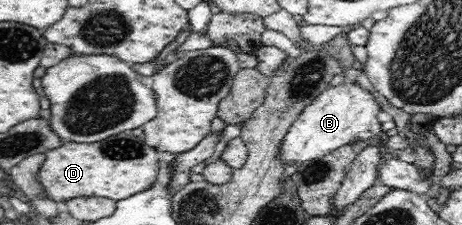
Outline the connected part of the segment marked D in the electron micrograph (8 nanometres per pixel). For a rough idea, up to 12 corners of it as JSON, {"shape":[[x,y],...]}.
{"shape":[[123,132],[45,153],[40,197],[118,200],[160,177],[156,150]]}

